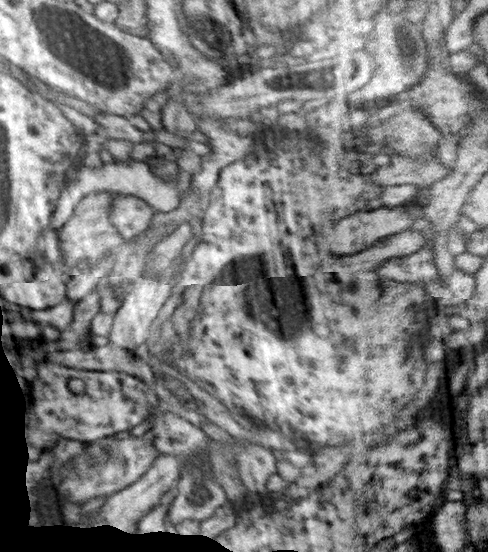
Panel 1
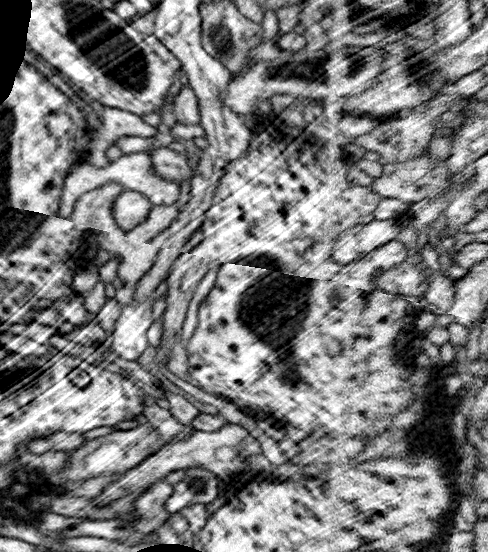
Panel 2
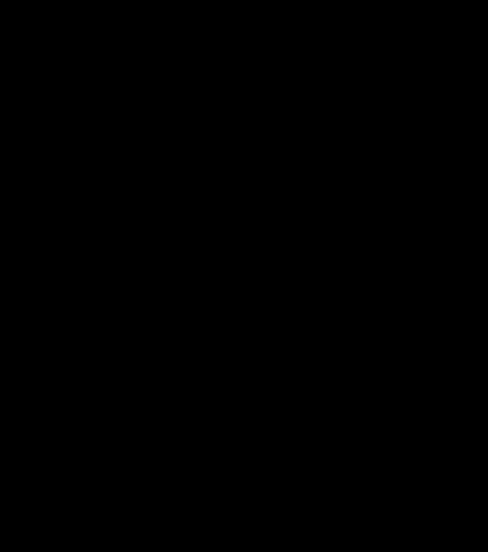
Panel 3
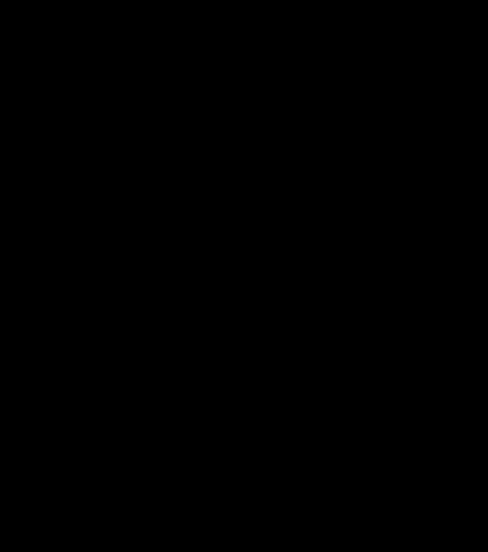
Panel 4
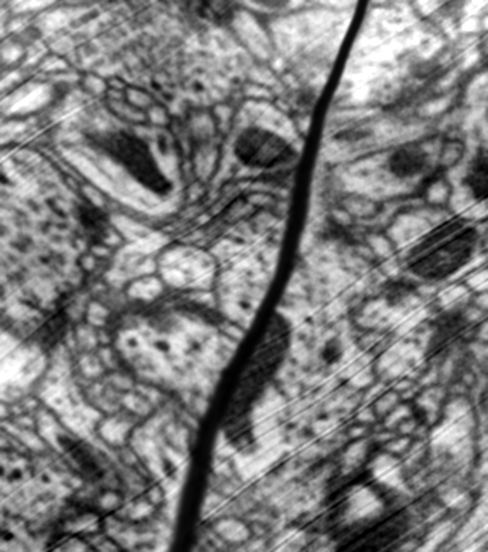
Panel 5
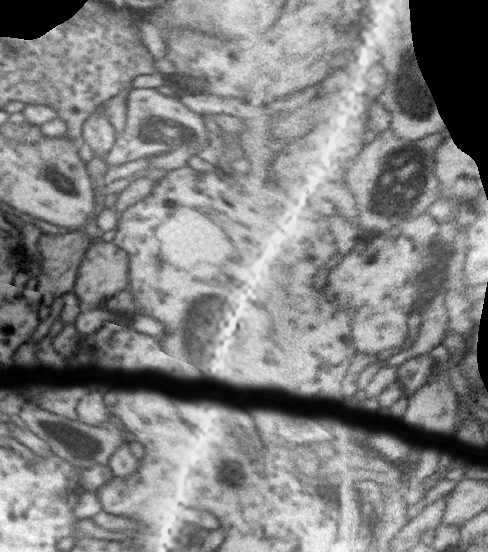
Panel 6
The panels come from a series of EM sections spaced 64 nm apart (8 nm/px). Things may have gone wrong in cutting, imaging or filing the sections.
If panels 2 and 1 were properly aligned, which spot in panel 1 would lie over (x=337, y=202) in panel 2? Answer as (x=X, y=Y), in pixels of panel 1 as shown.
(x=338, y=191)

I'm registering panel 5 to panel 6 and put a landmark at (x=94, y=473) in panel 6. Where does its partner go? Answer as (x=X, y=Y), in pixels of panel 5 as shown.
(x=100, y=498)

